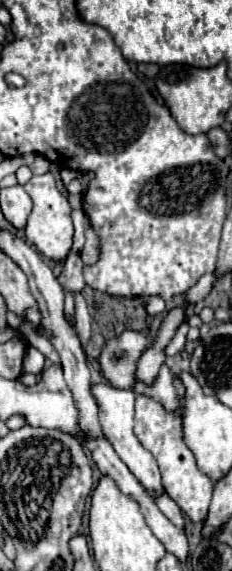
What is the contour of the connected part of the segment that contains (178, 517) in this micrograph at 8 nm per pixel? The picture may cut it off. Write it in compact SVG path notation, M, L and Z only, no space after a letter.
M161 493L157 499L157 505L159 505L159 509L179 527L179 529L183 529L183 515L181 515L181 511L179 511L179 507L177 507L177 503L167 495L167 493Z

